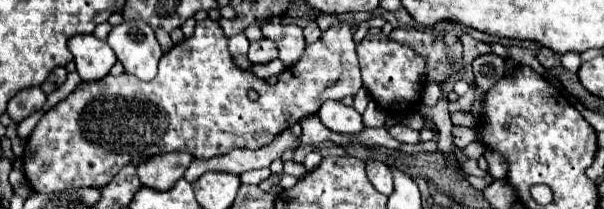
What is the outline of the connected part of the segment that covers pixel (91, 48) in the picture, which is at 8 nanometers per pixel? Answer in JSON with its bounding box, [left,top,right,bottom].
[67,35,117,81]

